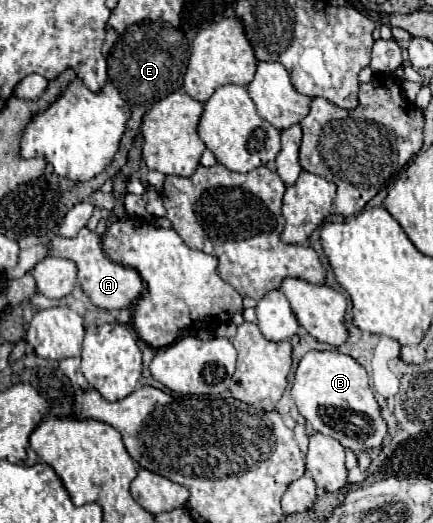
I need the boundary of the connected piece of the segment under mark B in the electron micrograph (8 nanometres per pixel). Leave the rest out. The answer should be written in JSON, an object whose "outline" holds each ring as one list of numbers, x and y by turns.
{"outline":[[307,352,297,366,291,394,297,410,315,432,339,440,343,448,355,454,381,448,387,438,387,422,369,388,367,372,361,364,355,364,351,356,339,352]]}

